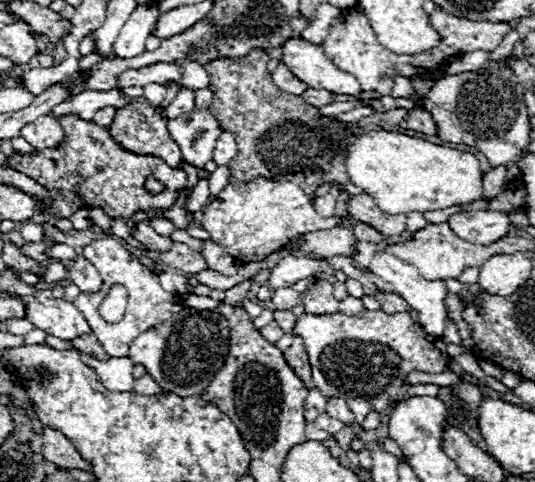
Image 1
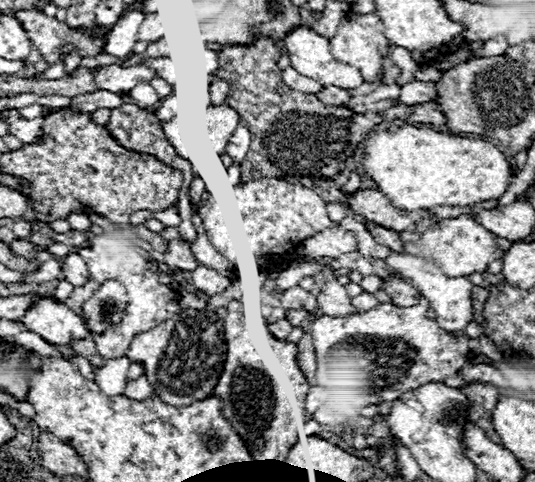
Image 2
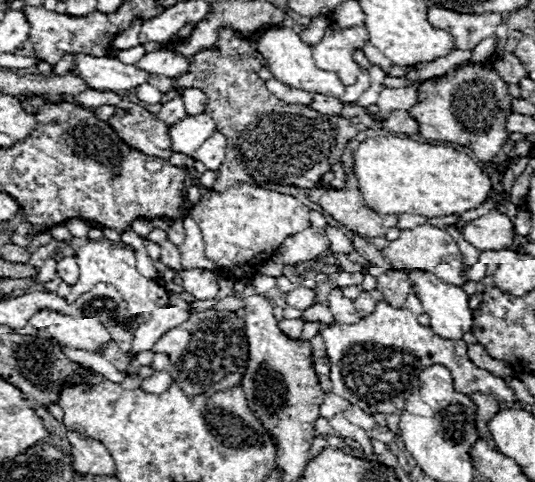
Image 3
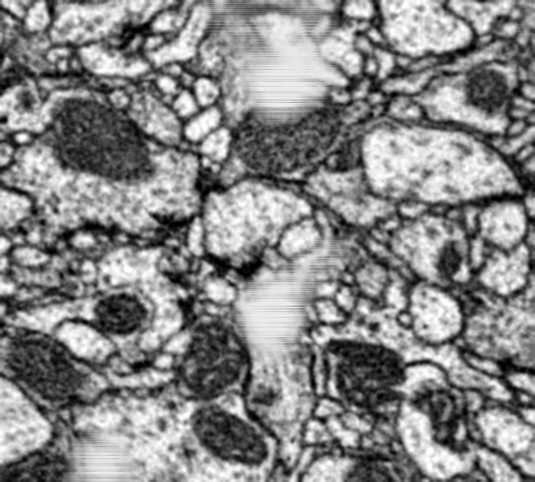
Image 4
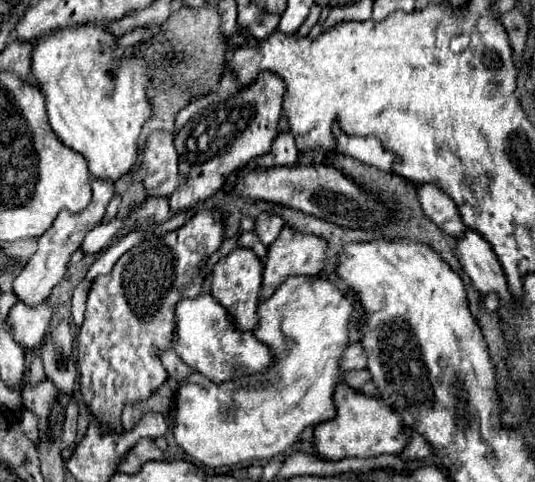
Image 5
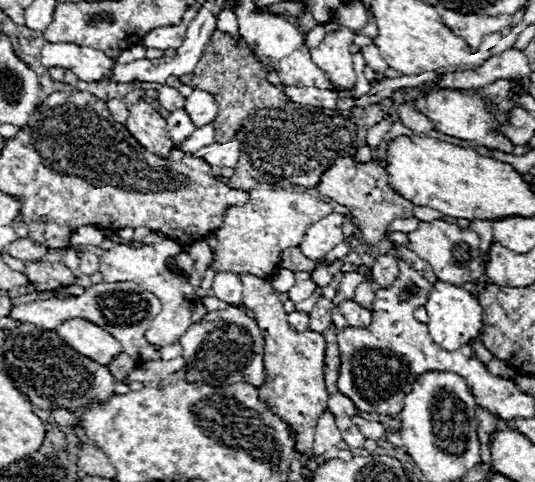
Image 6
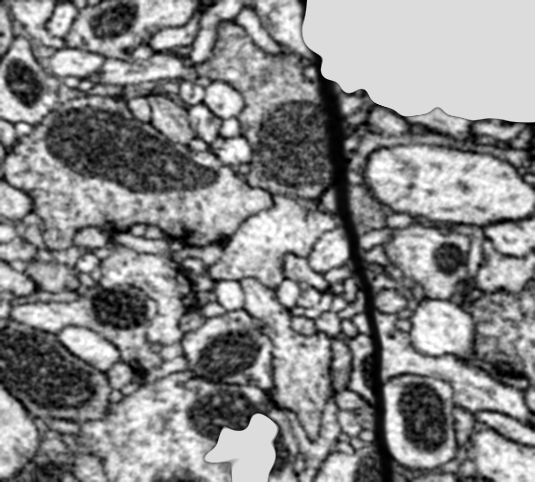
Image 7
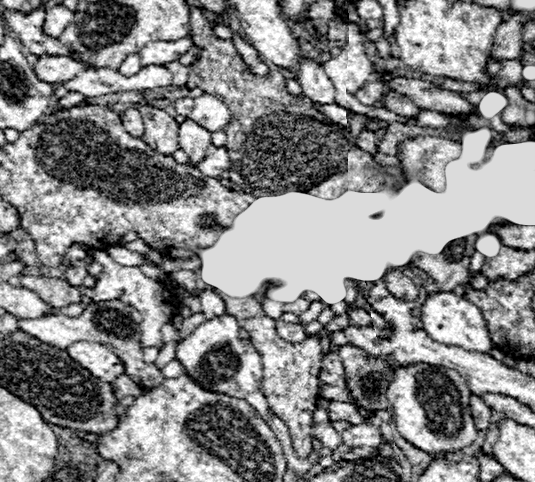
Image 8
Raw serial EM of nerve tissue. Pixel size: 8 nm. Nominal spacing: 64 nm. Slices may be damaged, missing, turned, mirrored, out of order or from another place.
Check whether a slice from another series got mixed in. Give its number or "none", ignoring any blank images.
5

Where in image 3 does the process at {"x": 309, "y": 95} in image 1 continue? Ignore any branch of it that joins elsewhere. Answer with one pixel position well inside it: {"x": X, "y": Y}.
{"x": 328, "y": 105}

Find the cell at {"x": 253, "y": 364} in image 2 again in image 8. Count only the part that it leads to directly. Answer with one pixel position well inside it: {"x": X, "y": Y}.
{"x": 291, "y": 371}

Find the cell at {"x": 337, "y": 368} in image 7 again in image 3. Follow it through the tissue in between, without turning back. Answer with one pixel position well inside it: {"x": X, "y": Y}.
{"x": 322, "y": 364}

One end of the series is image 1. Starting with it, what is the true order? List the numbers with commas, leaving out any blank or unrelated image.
1, 2, 3, 4, 6, 7, 8

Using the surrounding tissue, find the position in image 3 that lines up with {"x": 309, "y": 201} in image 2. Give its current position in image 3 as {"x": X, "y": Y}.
{"x": 288, "y": 203}

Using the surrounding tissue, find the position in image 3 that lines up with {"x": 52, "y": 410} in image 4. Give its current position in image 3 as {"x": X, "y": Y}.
{"x": 50, "y": 409}

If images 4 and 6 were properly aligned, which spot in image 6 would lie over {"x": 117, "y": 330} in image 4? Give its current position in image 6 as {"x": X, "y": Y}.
{"x": 119, "y": 324}

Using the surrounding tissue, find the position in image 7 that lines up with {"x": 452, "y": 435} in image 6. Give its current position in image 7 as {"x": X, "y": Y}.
{"x": 425, "y": 429}

